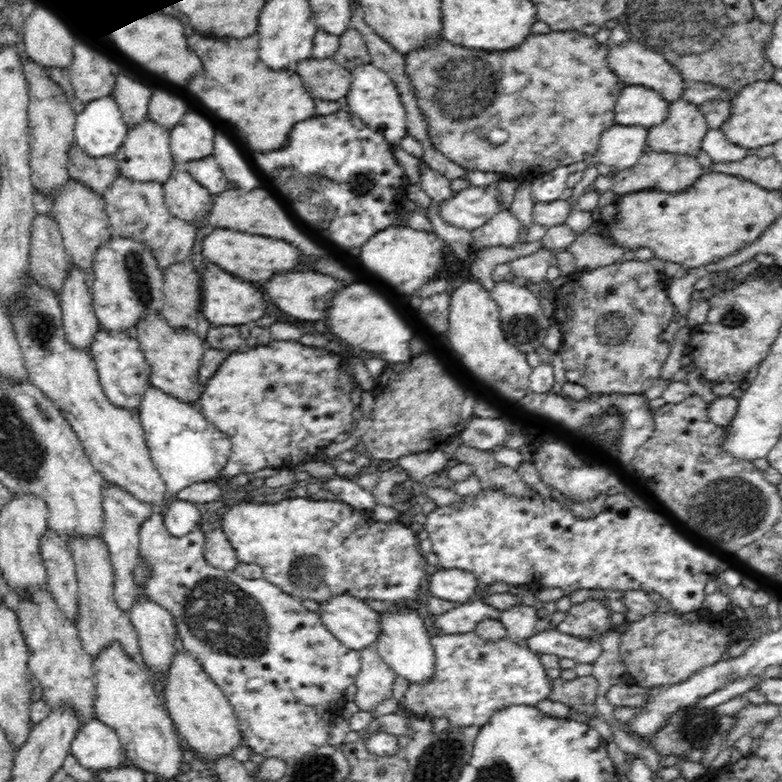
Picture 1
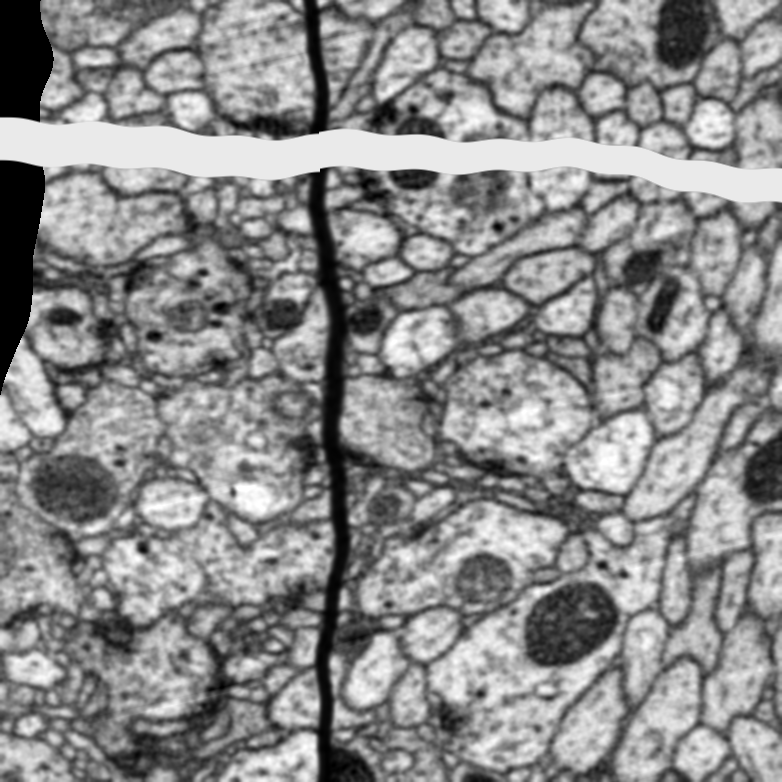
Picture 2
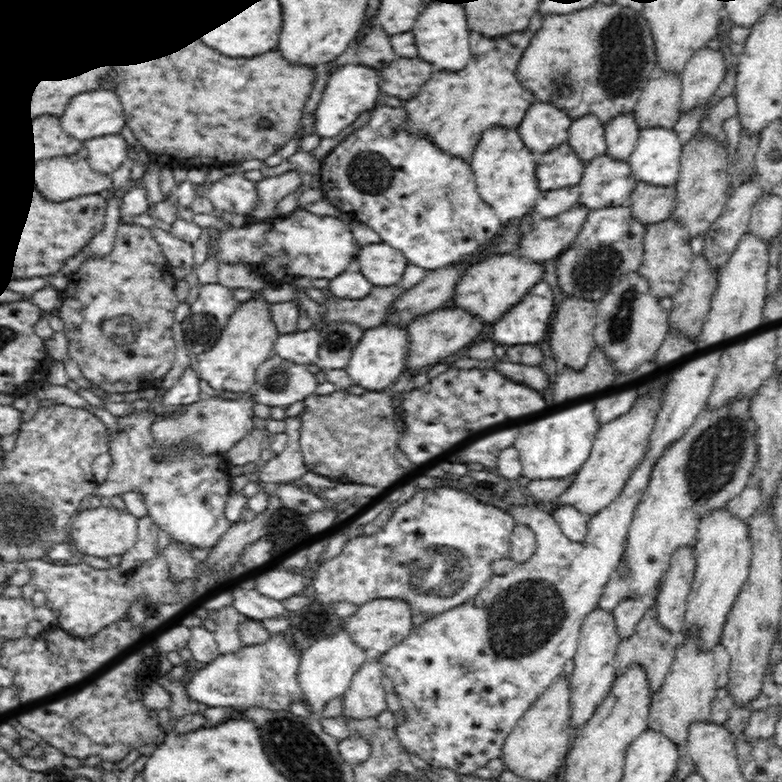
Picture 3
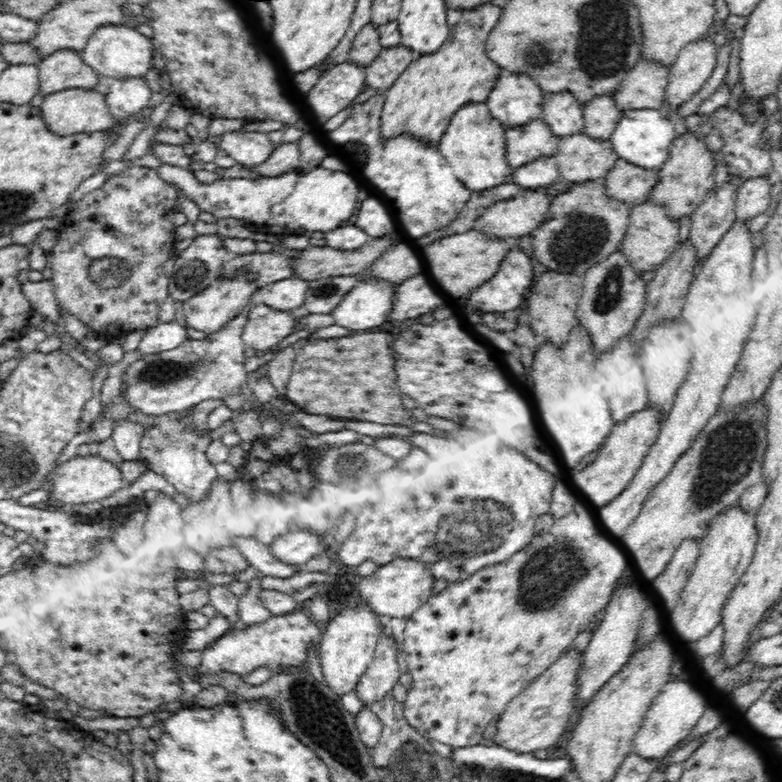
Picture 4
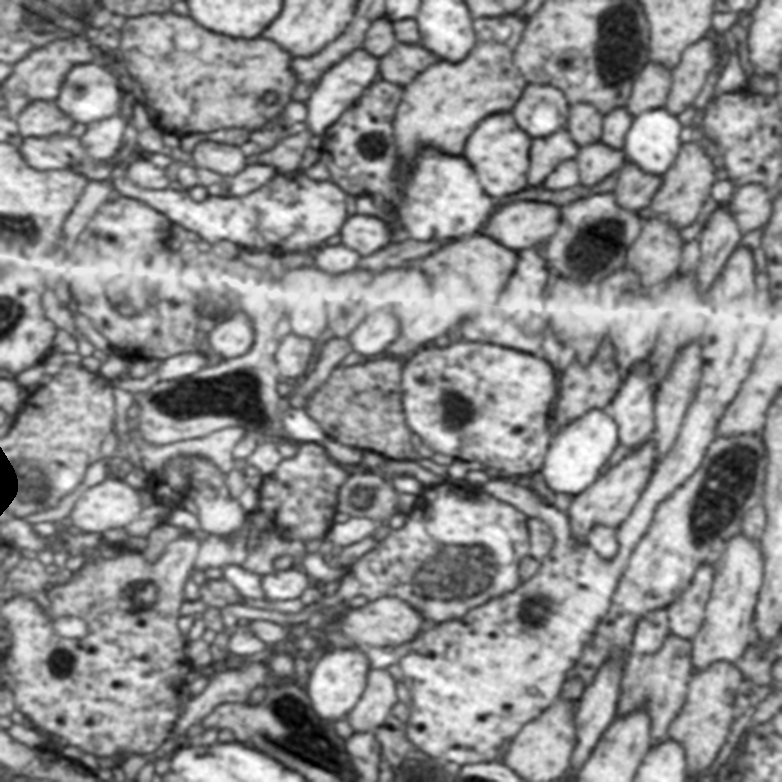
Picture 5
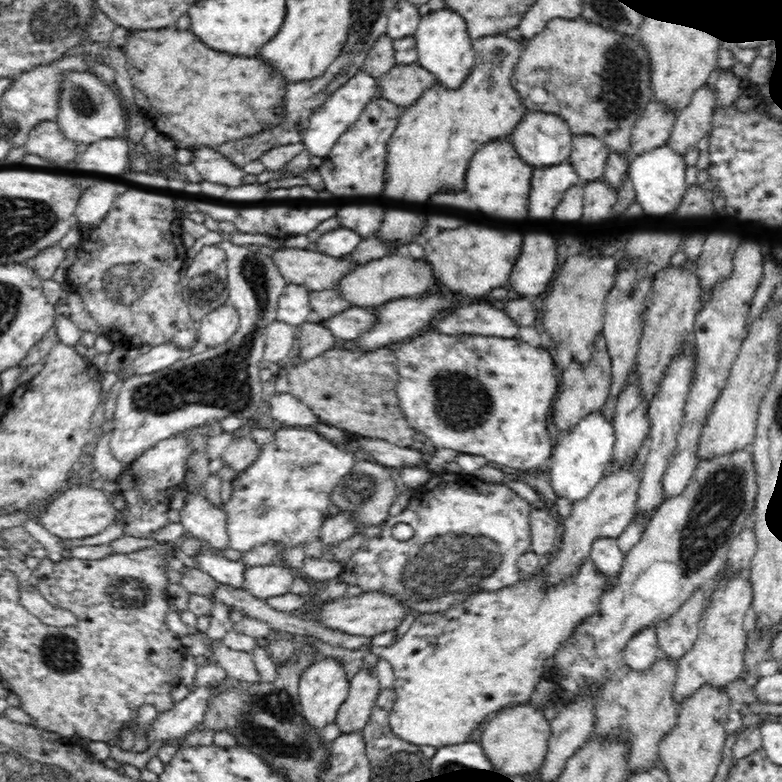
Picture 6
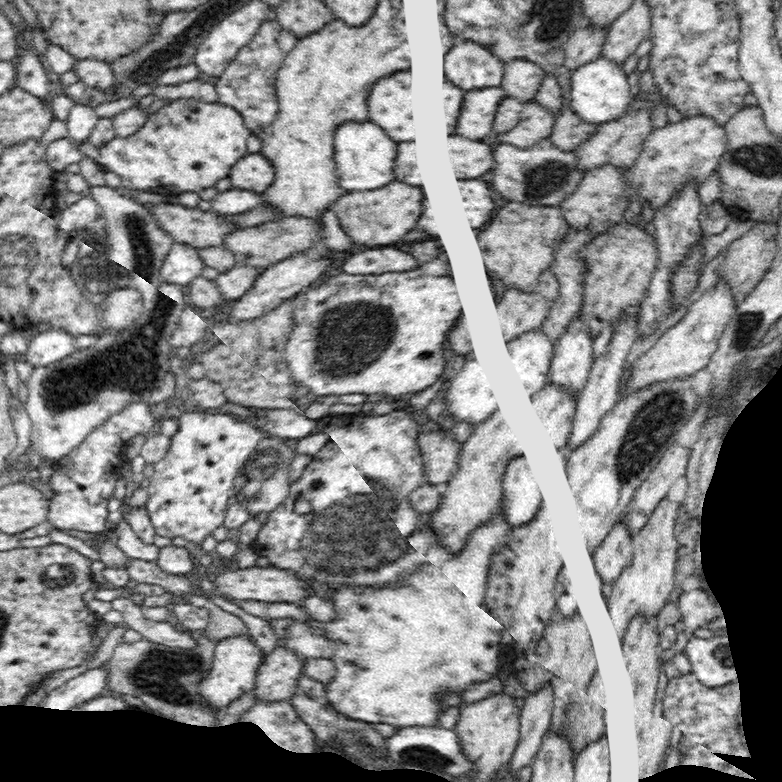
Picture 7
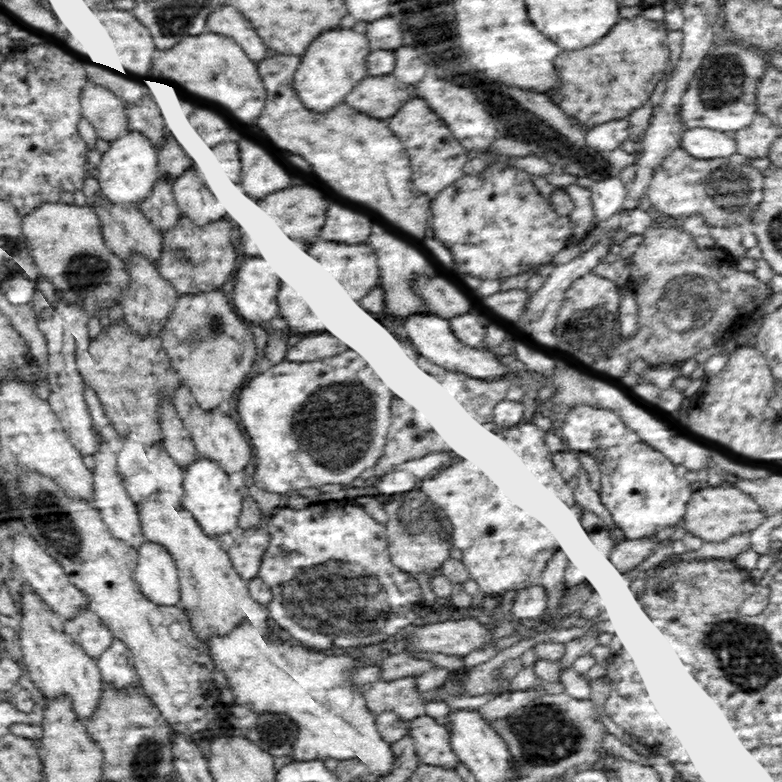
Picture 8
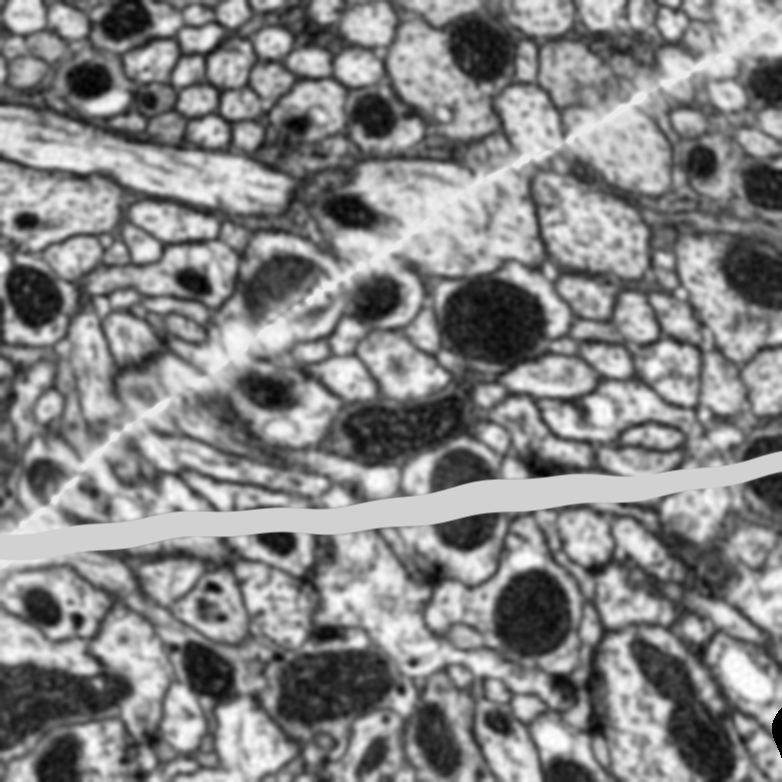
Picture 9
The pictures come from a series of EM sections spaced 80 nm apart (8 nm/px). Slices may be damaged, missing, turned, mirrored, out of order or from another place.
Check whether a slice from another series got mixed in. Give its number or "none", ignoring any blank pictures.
9

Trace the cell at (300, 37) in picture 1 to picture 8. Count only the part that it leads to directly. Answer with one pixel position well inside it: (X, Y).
(331, 68)

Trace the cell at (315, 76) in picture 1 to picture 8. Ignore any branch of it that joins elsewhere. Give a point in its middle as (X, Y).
(379, 95)

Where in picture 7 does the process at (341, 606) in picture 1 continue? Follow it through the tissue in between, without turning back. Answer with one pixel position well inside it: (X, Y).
(272, 584)

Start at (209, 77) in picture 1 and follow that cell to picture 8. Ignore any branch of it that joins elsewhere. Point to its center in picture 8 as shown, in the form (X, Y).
(361, 171)

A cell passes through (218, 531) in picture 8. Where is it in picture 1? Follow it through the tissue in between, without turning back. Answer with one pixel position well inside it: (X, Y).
(184, 449)

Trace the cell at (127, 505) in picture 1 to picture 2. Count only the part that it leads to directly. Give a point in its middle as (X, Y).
(674, 604)

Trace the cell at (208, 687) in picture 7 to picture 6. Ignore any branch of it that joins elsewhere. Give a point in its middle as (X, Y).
(323, 688)

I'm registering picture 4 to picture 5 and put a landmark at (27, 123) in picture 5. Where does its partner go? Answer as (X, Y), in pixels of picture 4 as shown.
(43, 82)

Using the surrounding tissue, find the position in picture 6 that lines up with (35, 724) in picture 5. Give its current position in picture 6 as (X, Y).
(35, 704)

